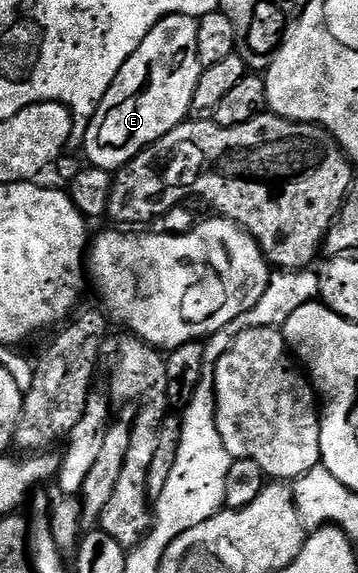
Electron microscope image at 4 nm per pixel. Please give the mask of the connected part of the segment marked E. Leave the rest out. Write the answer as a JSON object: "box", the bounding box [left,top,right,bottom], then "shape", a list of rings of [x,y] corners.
{"box":[82,16,201,173],"shape":[[[167,16],[162,18],[146,34],[142,46],[130,54],[130,58],[118,70],[110,90],[102,98],[90,126],[82,141],[84,152],[88,155],[87,163],[94,168],[105,168],[115,173],[117,168],[129,164],[143,148],[149,148],[156,140],[161,140],[170,130],[177,128],[190,116],[190,102],[194,98],[194,90],[198,86],[201,74],[198,58],[198,26],[194,16]]]}

